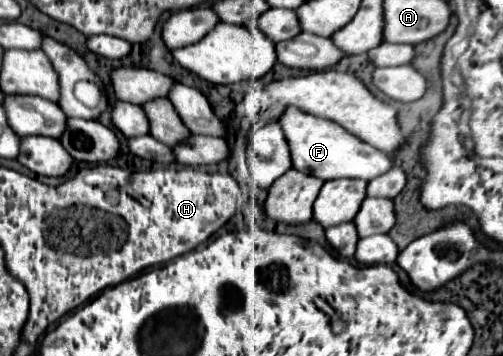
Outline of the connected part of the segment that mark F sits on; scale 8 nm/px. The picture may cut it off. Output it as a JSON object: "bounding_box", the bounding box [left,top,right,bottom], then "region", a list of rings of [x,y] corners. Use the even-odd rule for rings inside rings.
{"bounding_box":[280,108,392,182],"region":[[[286,108],[286,112],[280,118],[280,126],[290,146],[292,168],[304,174],[312,174],[322,180],[358,178],[368,182],[392,168],[392,162],[386,152],[362,142],[360,138],[356,138],[332,120],[310,116],[298,108]]]}

